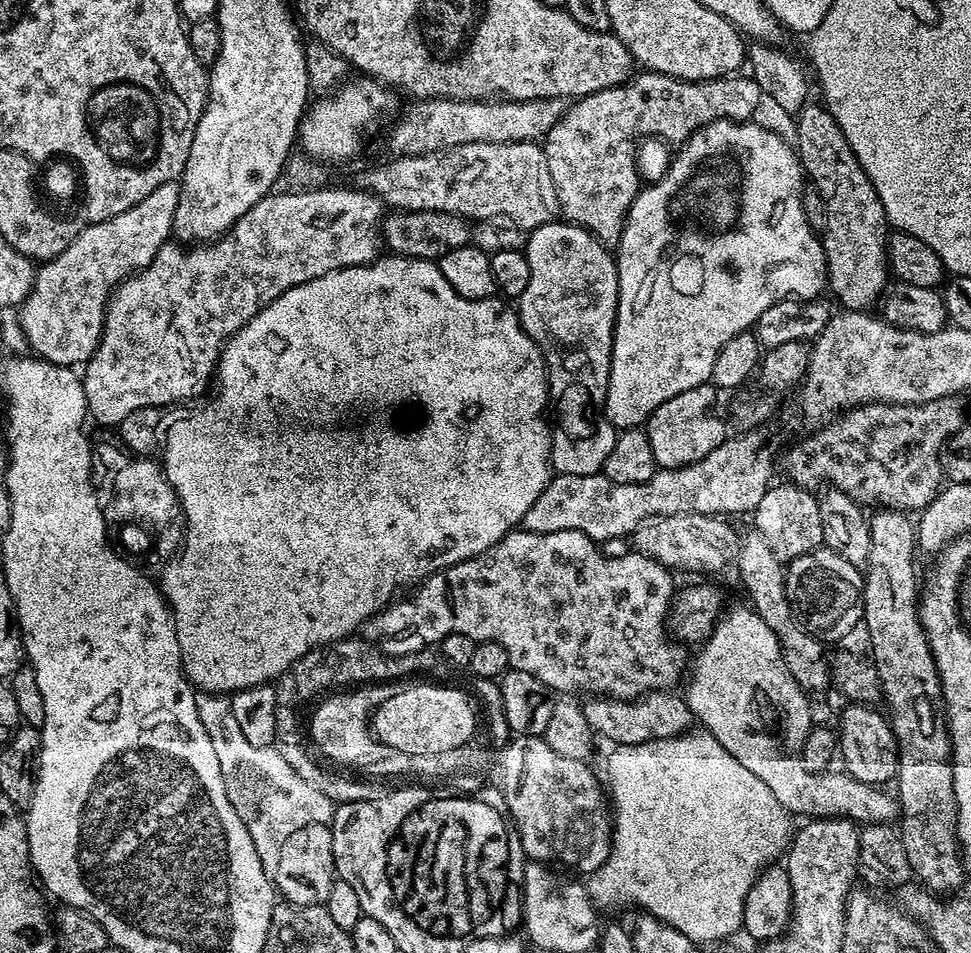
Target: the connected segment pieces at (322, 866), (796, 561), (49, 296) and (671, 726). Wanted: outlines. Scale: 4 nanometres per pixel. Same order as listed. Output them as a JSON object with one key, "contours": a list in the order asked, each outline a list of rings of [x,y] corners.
{"contours":[[[[318,823],[302,826],[302,830],[286,838],[286,846],[282,846],[282,855],[278,858],[274,887],[287,903],[298,908],[315,904],[325,905],[331,886],[337,879],[334,842],[329,825]]],[[[821,546],[787,561],[784,585],[790,610],[796,615],[799,624],[817,640],[840,640],[850,635],[856,627],[861,627],[864,614],[862,572],[846,562],[842,554]]],[[[179,183],[158,186],[138,206],[122,210],[114,218],[85,223],[58,258],[45,260],[37,267],[30,294],[18,305],[18,311],[31,351],[39,359],[65,366],[88,363],[104,329],[104,312],[112,289],[132,273],[148,268],[154,254],[169,243],[179,197]]],[[[672,690],[645,692],[632,700],[614,700],[611,696],[588,698],[582,704],[586,722],[590,722],[597,737],[613,740],[613,745],[641,744],[687,733],[693,727],[694,717],[683,695]]]]}

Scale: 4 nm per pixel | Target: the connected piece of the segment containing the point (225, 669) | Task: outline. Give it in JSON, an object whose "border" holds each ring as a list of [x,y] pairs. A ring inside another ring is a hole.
{"border":[[[384,254],[384,255],[381,255],[381,256],[380,256],[380,257],[379,257],[379,258],[377,258],[377,259],[375,259],[375,260],[373,260],[373,261],[372,261],[372,263],[370,263],[370,264],[355,264],[355,265],[354,265],[354,266],[350,266],[350,267],[349,267],[349,268],[343,268],[343,269],[342,269],[342,270],[334,270],[334,271],[333,271],[333,272],[331,272],[331,273],[330,273],[330,274],[322,274],[322,278],[314,278],[314,279],[313,279],[313,280],[311,280],[311,281],[310,281],[310,282],[302,282],[302,283],[301,283],[301,284],[299,284],[299,285],[298,285],[298,286],[294,286],[294,287],[293,287],[293,288],[291,288],[291,289],[290,289],[290,290],[286,290],[286,291],[285,291],[285,292],[283,292],[283,293],[282,293],[282,295],[281,295],[281,296],[279,296],[279,297],[278,297],[278,298],[274,298],[274,302],[270,302],[270,303],[269,303],[269,304],[267,304],[267,306],[266,306],[266,307],[265,307],[265,308],[261,308],[261,310],[260,310],[260,312],[259,312],[259,313],[258,313],[258,314],[254,314],[254,318],[250,318],[250,322],[246,322],[246,326],[242,326],[242,327],[241,327],[241,328],[240,328],[240,329],[239,329],[239,330],[237,330],[237,331],[236,331],[236,332],[235,332],[235,334],[234,334],[234,335],[233,335],[233,336],[230,336],[230,337],[228,337],[228,339],[227,339],[227,340],[225,340],[225,342],[224,342],[224,347],[223,347],[223,348],[221,348],[221,349],[220,349],[220,359],[219,359],[219,360],[217,360],[217,361],[216,361],[216,371],[215,371],[215,373],[214,373],[214,376],[215,376],[215,379],[216,379],[216,380],[217,380],[217,381],[218,381],[218,380],[219,380],[219,379],[220,379],[220,389],[218,389],[218,390],[217,390],[217,392],[216,392],[216,397],[214,397],[214,398],[213,398],[213,400],[212,400],[212,401],[210,401],[210,402],[209,402],[209,404],[208,404],[208,405],[206,405],[206,406],[205,406],[205,408],[200,408],[200,409],[198,409],[198,410],[197,410],[197,412],[192,412],[192,413],[190,413],[190,414],[189,414],[189,416],[184,416],[184,417],[182,417],[182,418],[181,418],[181,420],[176,420],[176,421],[175,421],[175,420],[174,420],[174,419],[173,419],[173,420],[172,420],[172,421],[171,421],[171,423],[169,423],[169,425],[168,425],[168,431],[167,431],[167,433],[166,433],[166,435],[165,435],[165,437],[164,437],[164,439],[163,439],[163,441],[162,441],[162,453],[163,453],[163,452],[164,452],[164,460],[163,460],[163,459],[162,459],[162,467],[163,467],[163,470],[164,470],[164,476],[165,476],[165,477],[166,477],[166,479],[167,479],[167,480],[168,480],[168,481],[169,481],[169,482],[170,482],[170,486],[171,486],[171,487],[172,487],[172,488],[174,488],[174,489],[175,489],[175,490],[176,490],[176,499],[177,499],[177,501],[178,501],[178,508],[179,508],[179,511],[180,511],[180,512],[181,512],[181,513],[182,513],[182,520],[185,520],[185,524],[184,524],[184,528],[183,528],[183,527],[182,527],[182,543],[181,543],[181,545],[180,545],[180,547],[179,547],[179,549],[178,549],[178,555],[177,555],[177,556],[176,556],[176,557],[175,557],[175,558],[172,558],[172,559],[176,559],[176,558],[177,558],[177,560],[172,560],[172,561],[170,561],[170,562],[169,562],[169,564],[168,564],[168,565],[166,565],[166,566],[165,566],[165,568],[164,568],[164,577],[162,577],[162,578],[161,578],[161,577],[159,577],[159,580],[158,580],[158,584],[159,584],[159,587],[160,587],[160,588],[161,588],[161,589],[162,589],[162,591],[163,591],[163,593],[164,593],[164,598],[165,598],[165,601],[166,601],[166,603],[167,603],[167,605],[168,605],[168,607],[169,607],[169,609],[170,609],[170,611],[171,611],[171,613],[172,613],[172,622],[173,622],[173,625],[174,625],[174,627],[175,627],[175,629],[176,629],[176,641],[177,641],[177,642],[178,642],[178,650],[179,650],[179,651],[180,651],[180,661],[181,661],[181,662],[182,662],[182,666],[183,666],[183,667],[184,667],[184,673],[185,673],[185,674],[187,674],[187,676],[188,676],[188,681],[189,681],[189,682],[190,682],[190,683],[192,683],[192,686],[193,686],[193,688],[195,688],[195,689],[197,689],[197,690],[199,690],[199,691],[201,691],[201,692],[211,692],[211,693],[213,693],[213,694],[231,694],[231,693],[233,693],[233,692],[241,692],[241,691],[242,691],[242,690],[246,690],[246,689],[247,689],[247,688],[253,688],[253,687],[254,687],[254,686],[258,686],[258,685],[259,685],[259,684],[267,684],[267,683],[269,683],[269,682],[272,682],[272,681],[275,681],[275,680],[276,680],[276,679],[277,679],[277,678],[279,678],[279,677],[280,677],[280,675],[281,675],[281,674],[283,674],[283,673],[284,673],[284,671],[286,671],[286,670],[287,670],[287,668],[288,668],[288,667],[290,667],[290,666],[291,666],[291,664],[293,664],[293,663],[294,663],[294,662],[298,662],[298,658],[302,658],[302,657],[303,657],[303,656],[304,656],[304,655],[305,655],[305,654],[307,654],[307,652],[309,652],[309,651],[310,651],[310,650],[314,650],[314,649],[315,649],[315,648],[320,648],[320,647],[322,647],[322,645],[324,645],[324,644],[332,644],[332,643],[333,643],[333,642],[335,642],[335,640],[347,640],[347,639],[349,639],[349,637],[351,637],[351,636],[352,636],[352,635],[353,635],[353,633],[355,633],[355,632],[356,632],[356,631],[357,631],[357,629],[359,629],[359,627],[360,627],[360,625],[361,625],[361,624],[364,624],[364,623],[365,623],[365,622],[367,622],[367,620],[369,620],[369,618],[370,618],[370,617],[371,617],[371,616],[374,616],[374,615],[376,615],[376,613],[378,613],[378,612],[380,612],[380,611],[382,611],[382,609],[384,609],[384,608],[387,608],[387,607],[388,607],[388,605],[389,605],[389,604],[391,604],[391,603],[393,603],[393,600],[394,600],[394,597],[395,597],[395,596],[396,596],[396,595],[397,595],[397,594],[400,594],[400,593],[396,593],[396,594],[395,594],[395,592],[400,592],[400,591],[402,591],[402,590],[403,590],[403,588],[408,588],[408,587],[409,587],[409,588],[408,588],[408,589],[411,589],[411,588],[412,588],[412,587],[413,587],[413,586],[416,586],[416,585],[419,585],[419,583],[420,583],[420,581],[421,581],[421,580],[426,580],[426,579],[428,579],[428,577],[429,577],[429,576],[433,576],[433,574],[434,574],[434,573],[436,573],[436,572],[439,572],[439,571],[440,571],[440,569],[442,569],[442,568],[448,568],[448,567],[450,567],[450,565],[451,565],[451,564],[457,564],[457,563],[458,563],[458,562],[462,562],[462,561],[463,561],[463,560],[468,560],[468,559],[469,559],[469,558],[471,558],[471,556],[477,556],[477,555],[478,555],[478,554],[482,554],[482,553],[483,553],[483,552],[484,552],[484,551],[485,551],[485,550],[487,550],[487,549],[488,549],[488,548],[489,548],[489,547],[490,547],[490,546],[494,546],[494,545],[495,545],[495,544],[497,544],[497,543],[498,543],[498,542],[499,542],[499,541],[500,541],[500,539],[502,539],[502,537],[503,537],[503,536],[505,536],[505,535],[506,535],[506,534],[507,534],[507,532],[508,532],[508,531],[509,531],[509,530],[512,530],[512,529],[515,529],[515,528],[516,528],[516,527],[517,527],[517,525],[519,525],[519,524],[520,524],[520,523],[521,523],[521,521],[523,521],[523,518],[524,518],[524,515],[525,515],[525,514],[526,514],[526,510],[530,510],[530,506],[534,506],[534,502],[535,502],[535,501],[536,501],[536,499],[537,499],[537,498],[538,498],[538,494],[542,494],[542,490],[543,490],[543,489],[544,489],[544,488],[545,488],[545,486],[546,486],[546,485],[547,485],[547,484],[548,484],[548,482],[549,482],[549,479],[550,479],[550,461],[549,461],[549,458],[548,458],[548,455],[549,455],[549,454],[550,454],[550,442],[551,442],[551,441],[552,441],[552,438],[551,438],[551,435],[550,435],[550,424],[549,424],[549,421],[548,421],[548,420],[547,420],[547,419],[546,419],[546,412],[545,412],[545,409],[547,409],[547,408],[548,408],[548,372],[547,372],[547,370],[546,370],[546,369],[545,369],[545,368],[544,368],[544,359],[543,359],[543,358],[542,358],[542,354],[541,354],[541,353],[540,353],[540,351],[539,351],[539,350],[538,350],[538,346],[537,346],[537,345],[536,345],[536,343],[534,343],[534,341],[533,341],[533,340],[531,340],[531,338],[530,338],[530,337],[529,337],[529,336],[528,336],[528,335],[527,335],[527,334],[526,334],[526,333],[525,333],[525,332],[524,332],[524,327],[523,327],[523,326],[522,326],[522,325],[521,325],[521,324],[520,324],[520,317],[519,317],[519,315],[517,315],[517,313],[516,313],[516,312],[515,312],[515,311],[513,311],[513,309],[512,309],[512,312],[511,312],[511,310],[510,310],[510,309],[508,309],[508,308],[507,308],[507,306],[506,306],[506,305],[504,305],[504,304],[503,304],[503,303],[504,303],[504,304],[507,304],[507,303],[505,303],[505,301],[504,301],[504,300],[503,300],[503,299],[500,299],[500,298],[489,298],[489,299],[486,299],[486,300],[467,300],[467,299],[466,299],[466,298],[462,298],[462,297],[461,297],[461,296],[460,296],[460,295],[458,295],[458,293],[456,293],[456,291],[455,291],[455,290],[454,290],[454,286],[450,286],[450,282],[446,282],[446,278],[442,278],[442,274],[441,274],[441,273],[440,273],[440,266],[439,266],[439,263],[436,263],[436,262],[433,262],[433,261],[431,261],[431,260],[411,260],[411,258],[410,258],[410,257],[408,257],[408,256],[398,256],[398,255],[395,255],[395,254]]]}

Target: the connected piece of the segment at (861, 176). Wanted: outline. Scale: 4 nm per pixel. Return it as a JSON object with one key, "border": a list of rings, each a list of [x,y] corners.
{"border":[[[808,102],[795,117],[797,126],[797,140],[794,145],[800,163],[810,177],[811,187],[820,194],[824,202],[824,226],[822,229],[822,243],[824,246],[824,260],[828,264],[827,287],[841,300],[845,309],[863,312],[871,309],[871,304],[883,297],[890,284],[890,269],[888,267],[888,233],[890,231],[888,217],[884,215],[884,207],[854,150],[850,150],[850,142],[846,142],[846,134],[834,122],[827,107],[823,103]]]}

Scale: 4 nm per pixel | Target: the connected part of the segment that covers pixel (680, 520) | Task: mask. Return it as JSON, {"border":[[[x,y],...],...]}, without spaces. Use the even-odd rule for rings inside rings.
{"border":[[[697,512],[646,518],[646,522],[632,531],[630,544],[646,558],[677,573],[720,572],[735,561],[738,547],[738,532],[726,521],[724,516],[707,516]]]}

